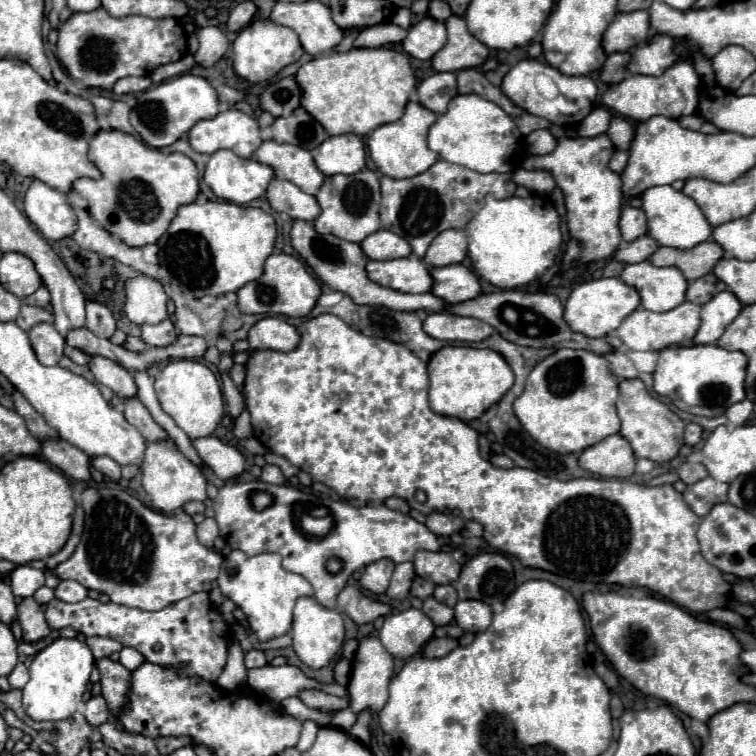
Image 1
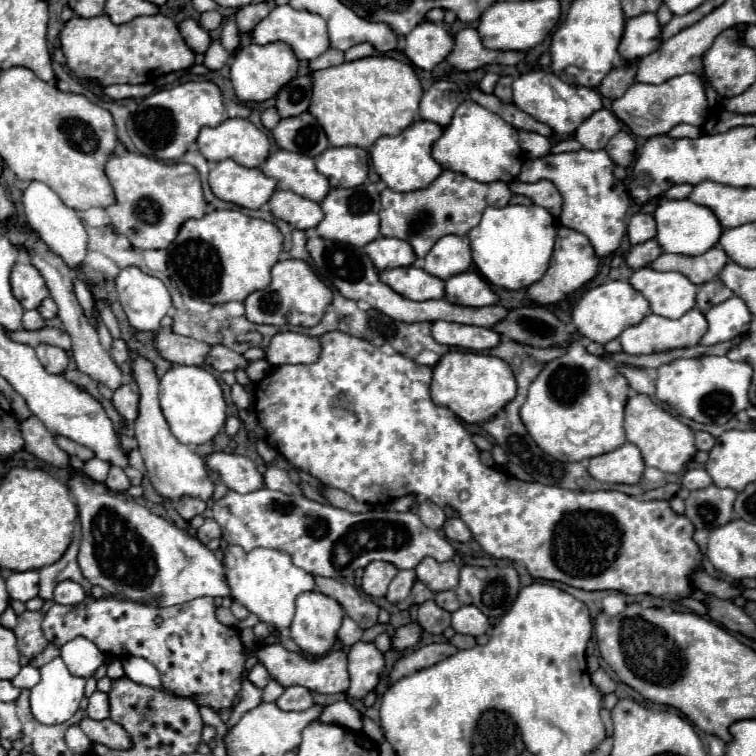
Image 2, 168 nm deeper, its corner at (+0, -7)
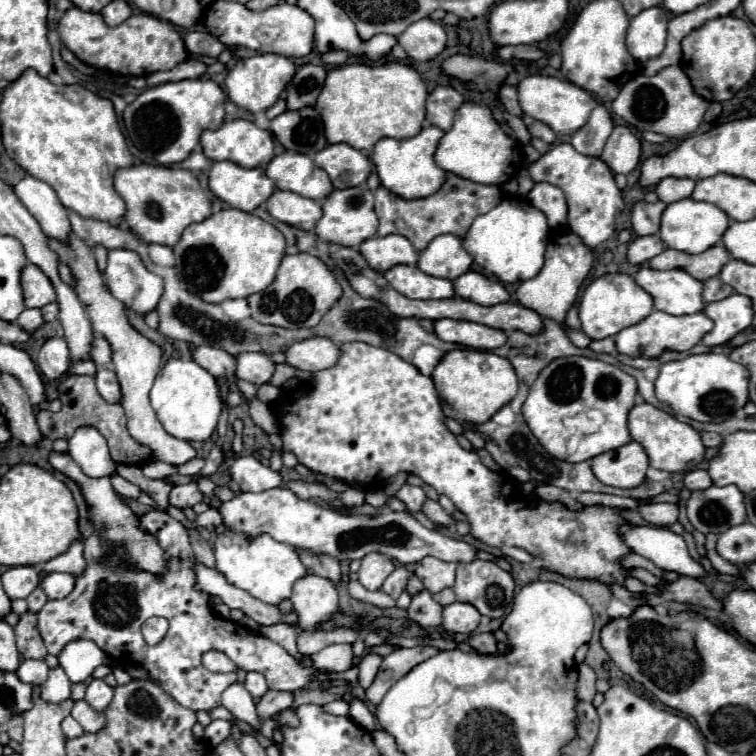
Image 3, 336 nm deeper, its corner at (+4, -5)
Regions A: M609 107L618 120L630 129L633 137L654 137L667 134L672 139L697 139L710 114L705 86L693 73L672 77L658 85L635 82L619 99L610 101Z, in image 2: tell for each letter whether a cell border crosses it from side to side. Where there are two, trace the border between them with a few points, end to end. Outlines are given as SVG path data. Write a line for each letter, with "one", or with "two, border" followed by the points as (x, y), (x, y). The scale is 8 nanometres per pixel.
A: two, border (701, 129), (695, 125), (682, 122), (666, 133)

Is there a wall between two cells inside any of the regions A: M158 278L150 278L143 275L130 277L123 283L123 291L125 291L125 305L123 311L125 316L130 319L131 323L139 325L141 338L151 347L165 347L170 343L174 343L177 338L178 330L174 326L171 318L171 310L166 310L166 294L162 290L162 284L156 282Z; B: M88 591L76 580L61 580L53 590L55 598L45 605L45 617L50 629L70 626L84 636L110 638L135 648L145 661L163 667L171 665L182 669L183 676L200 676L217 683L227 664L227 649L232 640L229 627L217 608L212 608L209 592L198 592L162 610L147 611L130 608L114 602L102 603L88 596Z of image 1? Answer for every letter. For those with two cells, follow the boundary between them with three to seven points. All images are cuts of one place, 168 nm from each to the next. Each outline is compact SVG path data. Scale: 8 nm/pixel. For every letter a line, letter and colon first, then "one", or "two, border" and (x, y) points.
A: two, border (170, 318), (158, 323), (143, 323), (139, 325)
B: two, border (87, 597), (75, 602), (55, 598)

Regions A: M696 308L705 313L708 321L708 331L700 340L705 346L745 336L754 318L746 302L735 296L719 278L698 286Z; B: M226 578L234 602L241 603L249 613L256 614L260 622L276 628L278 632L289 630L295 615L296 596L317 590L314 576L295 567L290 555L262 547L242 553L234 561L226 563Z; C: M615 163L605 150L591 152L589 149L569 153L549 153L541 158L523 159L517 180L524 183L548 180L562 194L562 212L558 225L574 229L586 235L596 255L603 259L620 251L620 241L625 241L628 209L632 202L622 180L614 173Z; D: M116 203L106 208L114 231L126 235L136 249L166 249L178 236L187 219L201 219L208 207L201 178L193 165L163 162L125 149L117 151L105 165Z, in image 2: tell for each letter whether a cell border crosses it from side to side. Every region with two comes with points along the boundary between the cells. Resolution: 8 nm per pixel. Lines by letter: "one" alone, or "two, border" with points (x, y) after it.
A: two, border (734, 296), (714, 304), (704, 312)
B: one
C: one
D: one

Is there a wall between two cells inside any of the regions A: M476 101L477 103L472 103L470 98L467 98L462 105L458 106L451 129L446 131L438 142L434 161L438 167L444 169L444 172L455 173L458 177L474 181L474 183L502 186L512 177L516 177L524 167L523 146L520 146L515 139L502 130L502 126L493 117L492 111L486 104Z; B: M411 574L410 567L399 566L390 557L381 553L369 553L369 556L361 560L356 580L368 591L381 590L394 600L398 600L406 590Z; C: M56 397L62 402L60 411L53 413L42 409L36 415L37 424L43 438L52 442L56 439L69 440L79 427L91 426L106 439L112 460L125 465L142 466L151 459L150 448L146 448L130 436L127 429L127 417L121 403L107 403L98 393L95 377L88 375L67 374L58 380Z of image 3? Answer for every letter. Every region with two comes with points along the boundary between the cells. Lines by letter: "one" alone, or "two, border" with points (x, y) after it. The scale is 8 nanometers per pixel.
A: one
B: two, border (398, 565), (383, 581), (381, 589)
C: one

